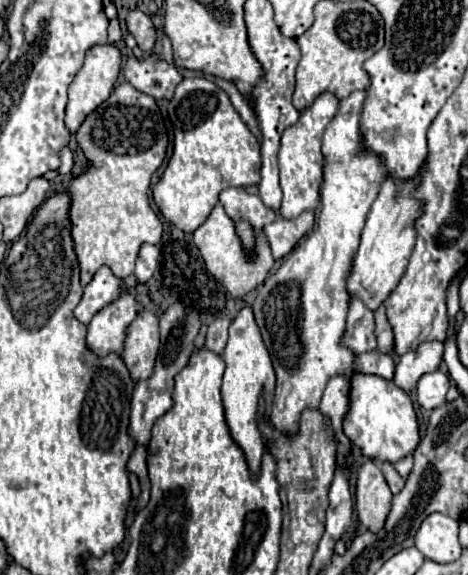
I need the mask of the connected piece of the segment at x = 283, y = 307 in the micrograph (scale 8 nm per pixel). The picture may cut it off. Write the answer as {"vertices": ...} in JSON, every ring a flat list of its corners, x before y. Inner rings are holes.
{"vertices":[[352,92,344,98,324,132,322,152,326,166,320,190,322,214,318,230,310,232,306,240,302,240,292,254,286,256,274,276,270,276,264,282,264,288,258,290,252,304,276,370,276,394,270,422,284,434,298,432,300,414,306,408,316,410,326,382,340,372,348,372,356,358,350,350,340,346,348,314,348,294,344,284,358,248,366,212,376,200,386,172,374,154,360,150,362,136,358,118,364,98,364,92]]}

